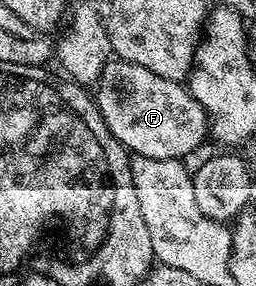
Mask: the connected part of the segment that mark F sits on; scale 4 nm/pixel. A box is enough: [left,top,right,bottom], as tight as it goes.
[94,59,210,161]

